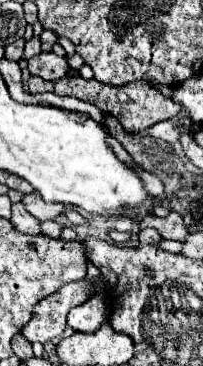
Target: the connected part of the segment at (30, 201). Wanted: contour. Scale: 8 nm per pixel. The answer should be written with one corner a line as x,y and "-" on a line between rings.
30,193
24,197
24,205
26,209
40,221
46,221
46,219
56,219
64,207
62,205
48,205
42,201
42,197
38,197
38,193

